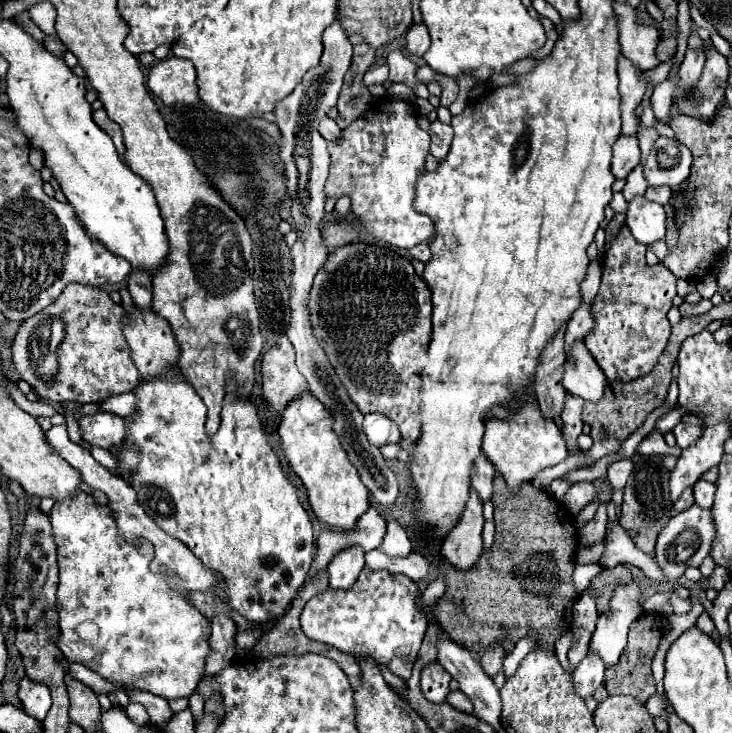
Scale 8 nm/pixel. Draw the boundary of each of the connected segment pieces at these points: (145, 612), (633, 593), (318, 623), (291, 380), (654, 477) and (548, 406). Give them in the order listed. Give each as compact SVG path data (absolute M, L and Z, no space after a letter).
M80 493L80 499L54 503L50 511L52 535L56 543L60 583L58 583L58 615L60 615L60 651L68 661L78 661L100 673L110 683L132 685L164 699L190 697L204 675L204 659L208 655L210 621L190 603L190 593L170 587L164 575L150 571L152 543L140 539L136 545L126 541L108 507L94 501L92 495Z
M620 585L610 601L610 609L598 617L596 631L590 639L590 653L598 655L606 667L618 663L620 653L626 647L626 635L630 625L640 617L640 585Z
M364 567L350 589L326 589L322 595L312 597L300 615L300 625L308 639L356 657L372 657L406 681L428 627L428 617L418 605L418 599L418 585L406 575Z
M286 335L262 357L262 395L280 417L286 405L308 391L308 383L296 367L294 347Z
M634 455L632 461L634 469L624 489L624 503L618 523L628 531L638 549L642 549L648 555L654 555L658 533L668 523L672 509L672 503L668 503L668 469L662 465L660 455Z
M562 325L562 329L552 339L552 343L544 349L540 357L540 365L536 369L534 391L544 419L556 419L564 409L564 395L566 395L562 385L562 373L564 373L564 361L566 361L564 331L566 331L566 325Z

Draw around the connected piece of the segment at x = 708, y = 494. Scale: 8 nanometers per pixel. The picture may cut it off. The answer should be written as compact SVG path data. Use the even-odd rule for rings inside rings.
M700 479L696 485L694 485L694 497L696 497L696 503L704 509L710 509L712 503L714 503L714 493L716 493L716 485L714 483L708 483L704 479Z

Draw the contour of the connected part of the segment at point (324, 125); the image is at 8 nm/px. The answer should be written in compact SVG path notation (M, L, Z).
M324 117L324 119L320 121L318 131L320 131L320 135L322 135L326 141L338 141L338 139L342 137L342 129L340 129L340 127L336 125L336 121L330 119L330 117Z

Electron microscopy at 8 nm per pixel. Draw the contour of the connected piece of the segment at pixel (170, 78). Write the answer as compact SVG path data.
M176 55L158 61L148 75L150 91L164 101L164 105L198 103L196 71L192 61Z

